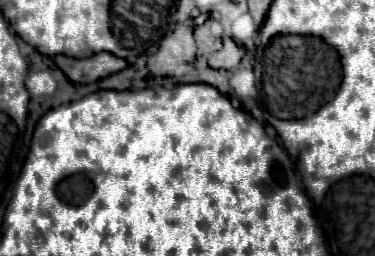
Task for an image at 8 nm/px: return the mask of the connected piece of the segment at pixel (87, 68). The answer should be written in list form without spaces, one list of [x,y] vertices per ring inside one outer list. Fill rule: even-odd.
[[[99,52],[89,58],[71,58],[65,54],[55,56],[55,64],[67,74],[71,82],[89,84],[99,78],[107,78],[127,66],[127,60],[111,54],[111,52]]]

